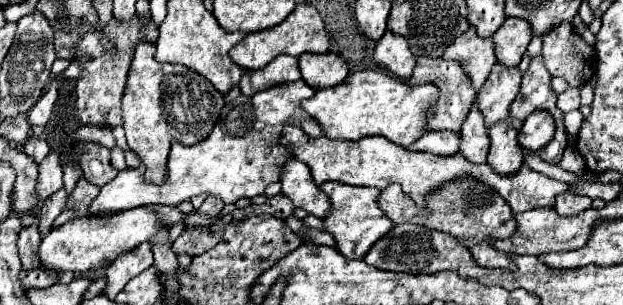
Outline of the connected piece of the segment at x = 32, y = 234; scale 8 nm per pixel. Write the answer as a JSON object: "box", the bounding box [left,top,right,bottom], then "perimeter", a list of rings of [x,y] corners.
{"box":[19,214,39,268],"perimeter":[[[35,214],[35,222],[25,226],[19,234],[19,258],[23,268],[39,268],[39,260],[35,260],[35,248],[39,248],[39,214]]]}

